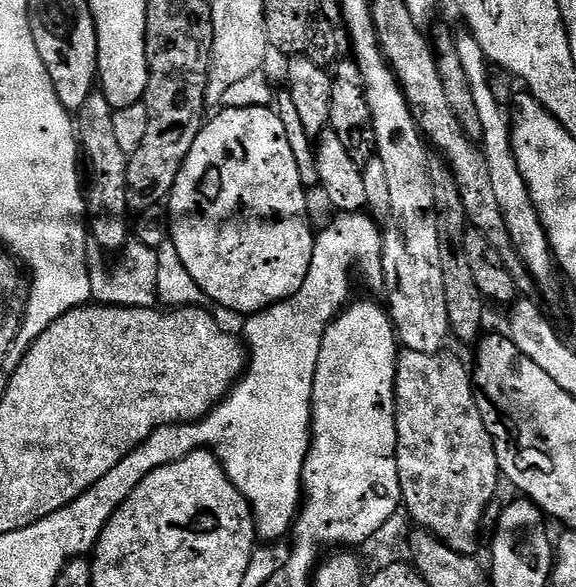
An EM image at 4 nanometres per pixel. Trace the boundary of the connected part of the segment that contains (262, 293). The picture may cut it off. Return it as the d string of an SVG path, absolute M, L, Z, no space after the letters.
M254 105L244 109L220 108L216 113L219 114L212 121L210 118L197 135L185 163L179 169L177 183L171 188L169 240L176 245L181 262L184 263L186 270L192 275L197 286L201 287L208 302L216 301L223 309L232 309L235 313L250 315L260 313L263 309L276 305L278 301L289 299L297 291L301 291L301 287L305 283L305 275L309 275L309 263L313 263L316 230L311 229L311 221L307 218L307 196L309 193L301 183L300 172L293 157L292 148L289 147L284 124L281 123L276 110L266 105Z

